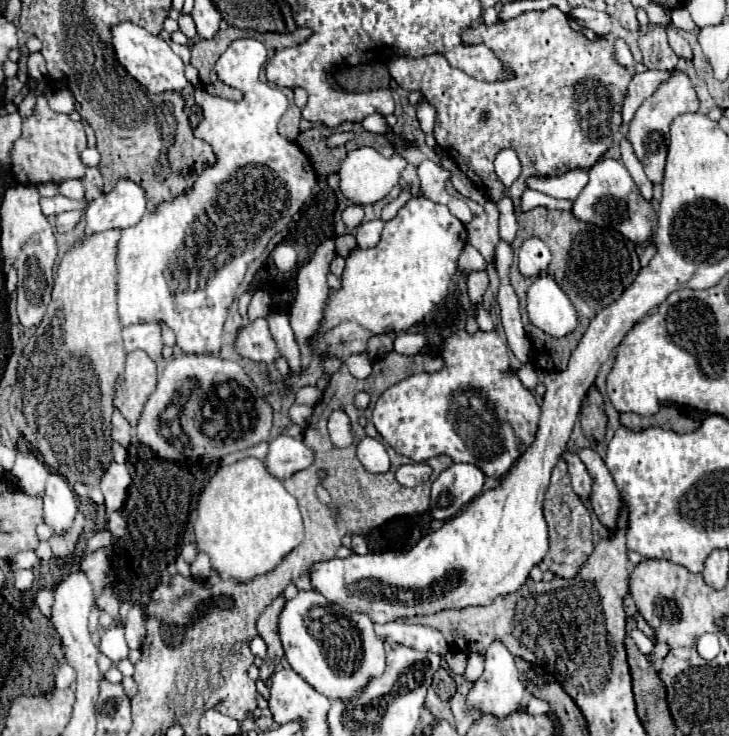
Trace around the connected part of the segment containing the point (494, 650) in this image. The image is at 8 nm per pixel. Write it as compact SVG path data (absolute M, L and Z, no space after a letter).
M493 642L485 652L485 672L483 672L483 676L473 684L473 688L465 696L465 708L469 712L477 710L479 714L491 714L495 718L507 718L507 714L519 710L519 706L523 702L523 694L525 694L525 688L519 682L517 668L515 668L511 652L501 642Z

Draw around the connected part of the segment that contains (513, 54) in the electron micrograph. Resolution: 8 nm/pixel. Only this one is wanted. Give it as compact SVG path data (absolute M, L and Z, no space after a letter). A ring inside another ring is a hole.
M557 6L547 10L531 10L521 12L513 20L497 20L495 24L479 24L473 26L463 34L463 42L479 44L483 42L495 56L513 72L513 78L499 80L499 82L485 82L475 80L473 76L465 74L463 70L451 68L443 54L431 54L421 58L405 58L395 56L389 62L389 72L393 80L403 90L419 90L427 102L431 102L437 110L435 118L435 140L437 144L453 158L457 168L481 190L491 198L491 202L509 196L513 200L513 208L519 214L521 194L527 190L527 178L549 178L559 176L569 170L581 168L589 170L601 156L613 146L613 136L619 132L621 126L621 106L627 94L627 86L631 82L629 72L613 58L613 46L593 32L587 32L567 14L563 14ZM501 148L513 148L519 154L523 164L521 176L505 188L493 170L495 154Z

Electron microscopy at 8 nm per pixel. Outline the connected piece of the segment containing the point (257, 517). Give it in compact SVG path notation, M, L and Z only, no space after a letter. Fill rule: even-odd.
M245 458L235 464L221 466L209 480L199 496L195 522L195 544L199 552L205 552L211 560L211 568L221 578L235 578L239 582L249 582L251 578L269 574L275 566L303 542L303 522L297 508L297 500L283 488L283 482L271 476L257 458Z

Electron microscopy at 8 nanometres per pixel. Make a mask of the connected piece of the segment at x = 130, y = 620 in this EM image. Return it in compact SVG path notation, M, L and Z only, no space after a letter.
M135 604L131 606L127 618L125 618L125 638L131 650L141 648L141 642L145 638L145 616L143 616L143 606Z

